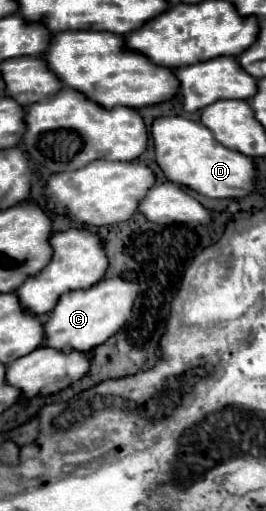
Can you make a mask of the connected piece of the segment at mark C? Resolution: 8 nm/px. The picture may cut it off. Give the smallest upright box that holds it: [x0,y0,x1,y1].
[44,275,138,353]

